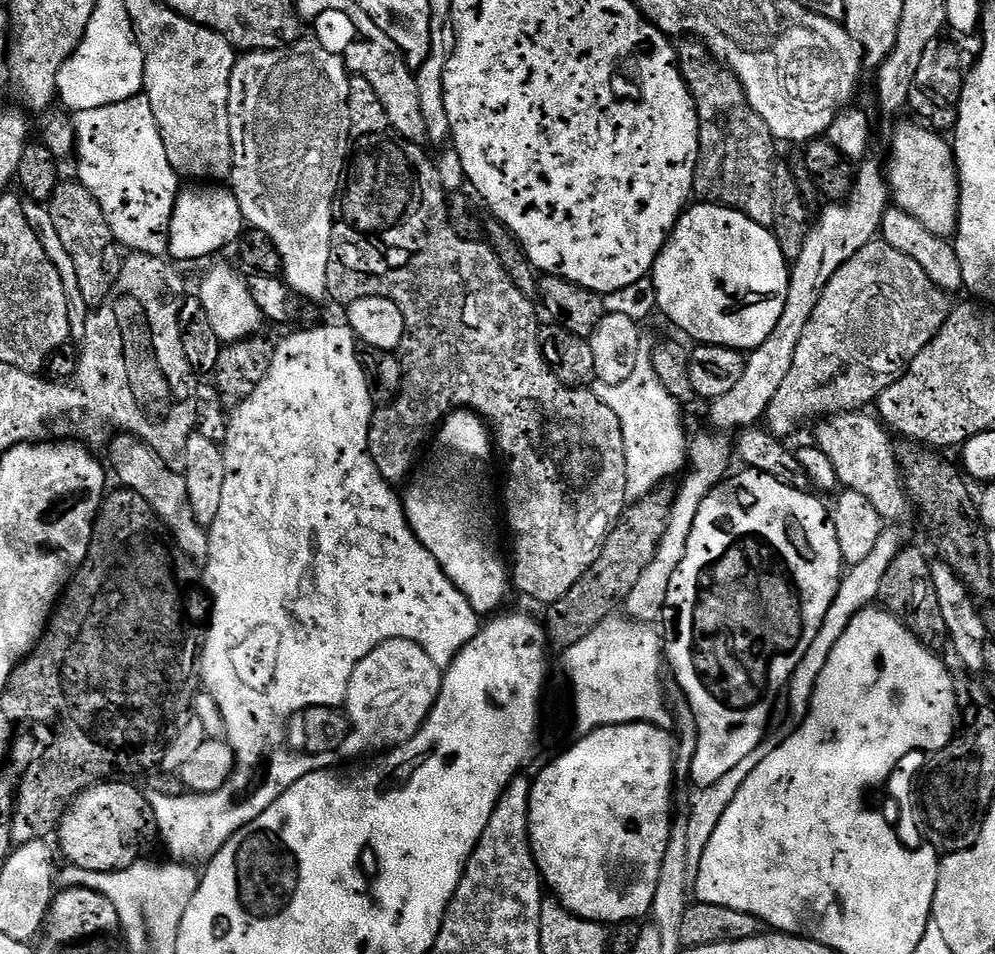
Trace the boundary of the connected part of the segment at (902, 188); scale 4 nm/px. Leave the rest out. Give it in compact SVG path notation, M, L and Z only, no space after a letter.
M900 124L892 136L890 196L895 207L918 218L918 222L928 230L952 238L956 235L956 223L960 217L960 179L956 173L956 158L952 155L951 143L943 140L939 131L916 124Z

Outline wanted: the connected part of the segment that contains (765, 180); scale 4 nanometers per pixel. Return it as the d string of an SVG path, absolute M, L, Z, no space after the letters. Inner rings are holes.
M695 38L685 39L679 45L678 59L680 72L694 98L700 119L700 153L692 183L693 193L705 204L734 208L754 222L772 225L772 175L778 157L770 126L766 126L766 122L762 122L762 118L758 118L758 114L750 106L737 76L721 64L703 42Z

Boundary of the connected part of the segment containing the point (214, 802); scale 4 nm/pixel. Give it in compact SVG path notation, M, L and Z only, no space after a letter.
M240 768L240 776L236 776L236 780L226 781L213 792L183 794L176 797L155 793L150 804L150 816L155 827L156 824L160 827L169 850L176 855L173 857L184 862L211 860L235 832L242 830L242 826L254 822L254 818L258 818L262 810L269 808L280 797L276 788L260 788L256 796L248 796L248 800L240 800L240 804L236 804L236 788L244 788L244 784L248 784L248 772L252 772L252 768Z

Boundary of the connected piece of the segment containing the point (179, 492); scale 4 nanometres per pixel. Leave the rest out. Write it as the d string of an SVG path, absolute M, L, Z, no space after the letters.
M116 434L116 437L114 437L113 435L111 437L110 443L107 445L106 450L108 450L108 460L109 460L109 461L107 460L107 463L110 465L110 468L111 468L110 463L112 463L112 468L114 471L116 471L117 478L120 479L122 483L124 483L121 485L123 485L123 487L127 489L127 491L133 492L134 494L138 494L142 498L146 498L146 502L150 502L150 506L154 510L154 514L158 514L158 518L161 520L161 522L166 527L168 527L168 535L174 547L177 548L178 550L182 550L182 554L186 554L194 562L203 562L207 560L208 558L208 529L202 527L202 525L200 525L198 520L194 518L194 512L192 510L192 507L190 506L190 494L186 490L186 482L184 481L183 475L181 475L179 471L175 472L174 469L167 468L167 466L164 465L164 464L167 464L165 457L159 456L159 454L157 454L157 452L154 449L149 447L148 444L144 443L143 440L138 439L137 436L130 436L127 434Z

